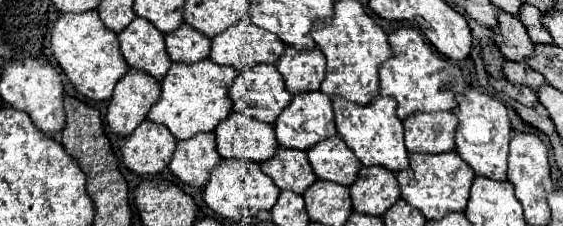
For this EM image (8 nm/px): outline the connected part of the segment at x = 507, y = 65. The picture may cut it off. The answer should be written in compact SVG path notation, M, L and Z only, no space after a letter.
M504 61L502 71L504 71L504 77L510 83L514 83L514 85L528 85L534 91L538 87L542 87L542 83L546 83L546 79L538 71L530 69L524 61L520 61L520 63L518 61Z

